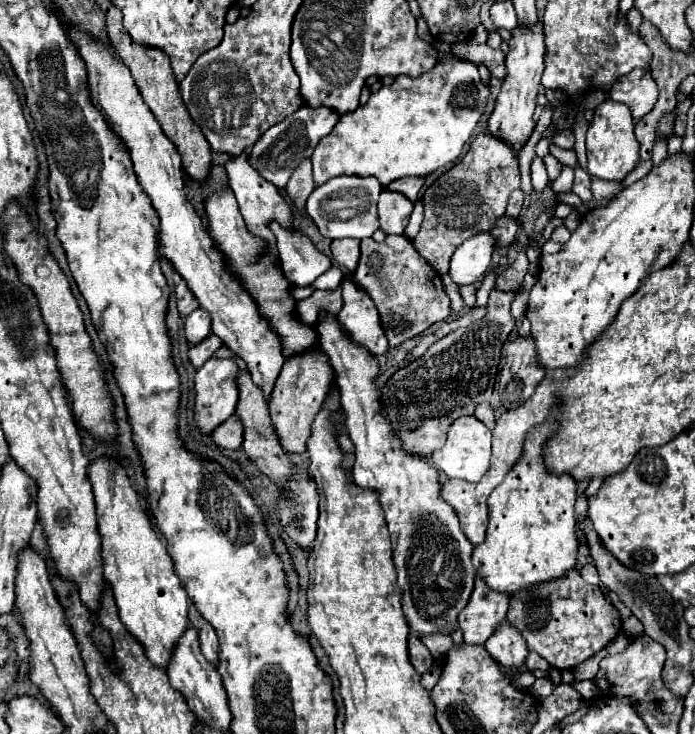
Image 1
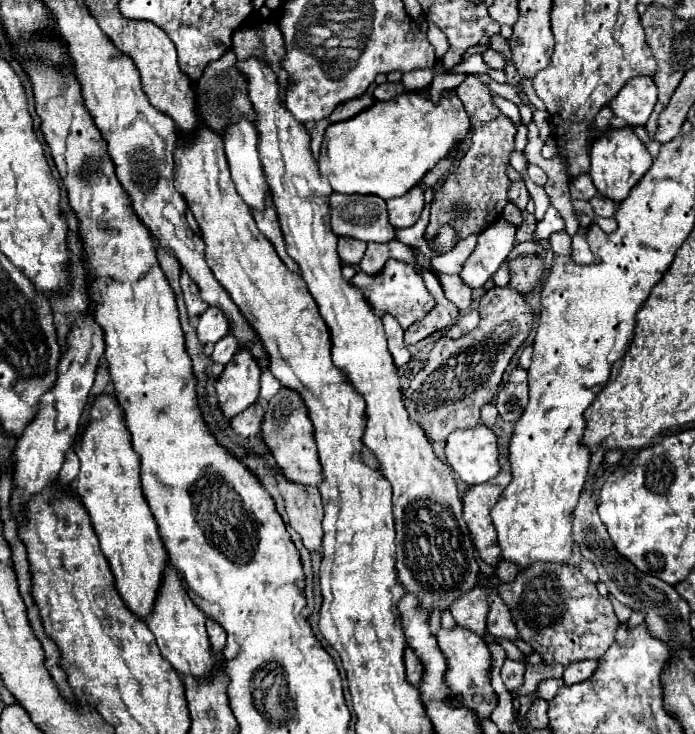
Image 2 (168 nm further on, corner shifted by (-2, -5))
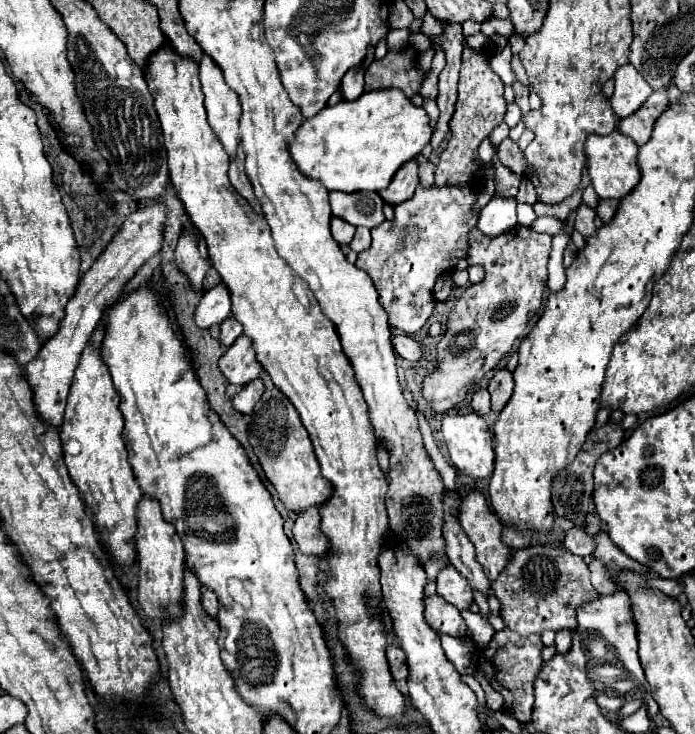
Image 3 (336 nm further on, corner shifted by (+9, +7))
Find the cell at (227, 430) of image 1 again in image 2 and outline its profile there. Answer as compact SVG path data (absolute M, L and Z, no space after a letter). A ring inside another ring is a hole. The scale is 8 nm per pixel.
M256 402L248 410L240 412L240 416L232 418L232 428L236 434L248 438L260 432L262 418L264 418L264 402Z

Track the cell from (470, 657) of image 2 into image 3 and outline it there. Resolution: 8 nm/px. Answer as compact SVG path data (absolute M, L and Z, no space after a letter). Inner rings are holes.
M437 594L431 598L425 598L425 620L439 634L447 634L455 638L465 638L467 634L467 624L461 618L459 610L453 608L453 604L445 602Z

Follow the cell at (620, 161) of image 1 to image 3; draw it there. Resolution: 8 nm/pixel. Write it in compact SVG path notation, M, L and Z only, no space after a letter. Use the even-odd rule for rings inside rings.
M613 130L611 134L605 134L605 136L589 134L585 142L585 156L587 156L591 186L595 188L599 198L619 200L625 194L629 194L641 178L639 166L637 166L637 144L633 144L633 140L629 140L629 136L621 134L619 130Z

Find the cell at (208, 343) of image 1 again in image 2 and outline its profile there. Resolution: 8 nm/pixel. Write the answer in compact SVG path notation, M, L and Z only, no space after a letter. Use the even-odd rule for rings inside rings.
M228 334L228 336L224 336L220 342L216 342L214 352L212 352L212 360L214 360L214 362L222 362L222 364L228 364L238 350L240 350L238 338L232 336L232 334Z

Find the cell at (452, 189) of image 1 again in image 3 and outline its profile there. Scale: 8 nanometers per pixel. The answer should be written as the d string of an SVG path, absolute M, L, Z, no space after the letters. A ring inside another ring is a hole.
M473 48L463 50L463 64L459 74L459 98L455 106L455 114L449 122L451 138L441 152L437 170L435 170L435 186L467 186L467 188L481 188L483 186L483 162L477 154L479 144L489 136L489 132L505 118L505 98L503 98L503 82L499 76L489 68L487 62L489 52L477 52Z

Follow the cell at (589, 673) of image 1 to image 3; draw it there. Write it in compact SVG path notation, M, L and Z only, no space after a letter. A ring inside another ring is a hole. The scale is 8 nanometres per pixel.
M561 630L557 636L555 636L555 646L557 646L557 654L567 654L569 648L571 648L571 632L569 630Z

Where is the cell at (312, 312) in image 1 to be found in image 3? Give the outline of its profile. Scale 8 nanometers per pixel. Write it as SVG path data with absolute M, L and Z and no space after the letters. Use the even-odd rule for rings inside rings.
M417 188L415 196L395 206L395 220L373 228L373 244L357 256L355 266L365 270L379 292L381 306L389 316L389 324L405 334L415 334L431 316L435 298L435 278L455 268L457 258L467 256L467 234L477 224L471 206L477 192L471 188Z

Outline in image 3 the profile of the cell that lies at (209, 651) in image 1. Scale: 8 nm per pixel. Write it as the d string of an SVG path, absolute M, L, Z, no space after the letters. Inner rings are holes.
M203 590L201 604L203 604L205 612L207 612L211 618L217 616L217 596L215 596L215 592L211 592L211 590Z

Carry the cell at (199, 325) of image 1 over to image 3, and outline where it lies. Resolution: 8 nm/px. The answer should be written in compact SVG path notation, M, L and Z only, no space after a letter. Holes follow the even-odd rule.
M217 284L203 292L203 298L195 310L195 324L199 328L209 328L213 324L221 324L231 314L231 296L225 284Z

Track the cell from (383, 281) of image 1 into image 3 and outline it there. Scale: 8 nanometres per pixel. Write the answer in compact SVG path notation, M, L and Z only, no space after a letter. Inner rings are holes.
M357 228L357 232L355 232L355 238L353 238L353 242L349 244L349 248L353 250L353 252L363 252L363 250L367 250L369 248L369 244L371 244L371 232L367 230L367 228Z

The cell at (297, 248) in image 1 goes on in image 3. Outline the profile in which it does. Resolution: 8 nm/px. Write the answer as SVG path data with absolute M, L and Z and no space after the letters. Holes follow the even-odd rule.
M239 146L237 150L237 156L231 160L231 166L229 166L229 180L233 184L233 188L253 206L253 210L257 214L261 214L261 206L253 194L253 186L249 182L249 176L245 172L245 156L243 156L243 148Z

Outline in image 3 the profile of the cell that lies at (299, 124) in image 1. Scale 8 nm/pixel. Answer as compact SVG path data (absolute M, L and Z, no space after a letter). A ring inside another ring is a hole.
M363 68L349 70L341 80L341 98L357 100L363 94Z

